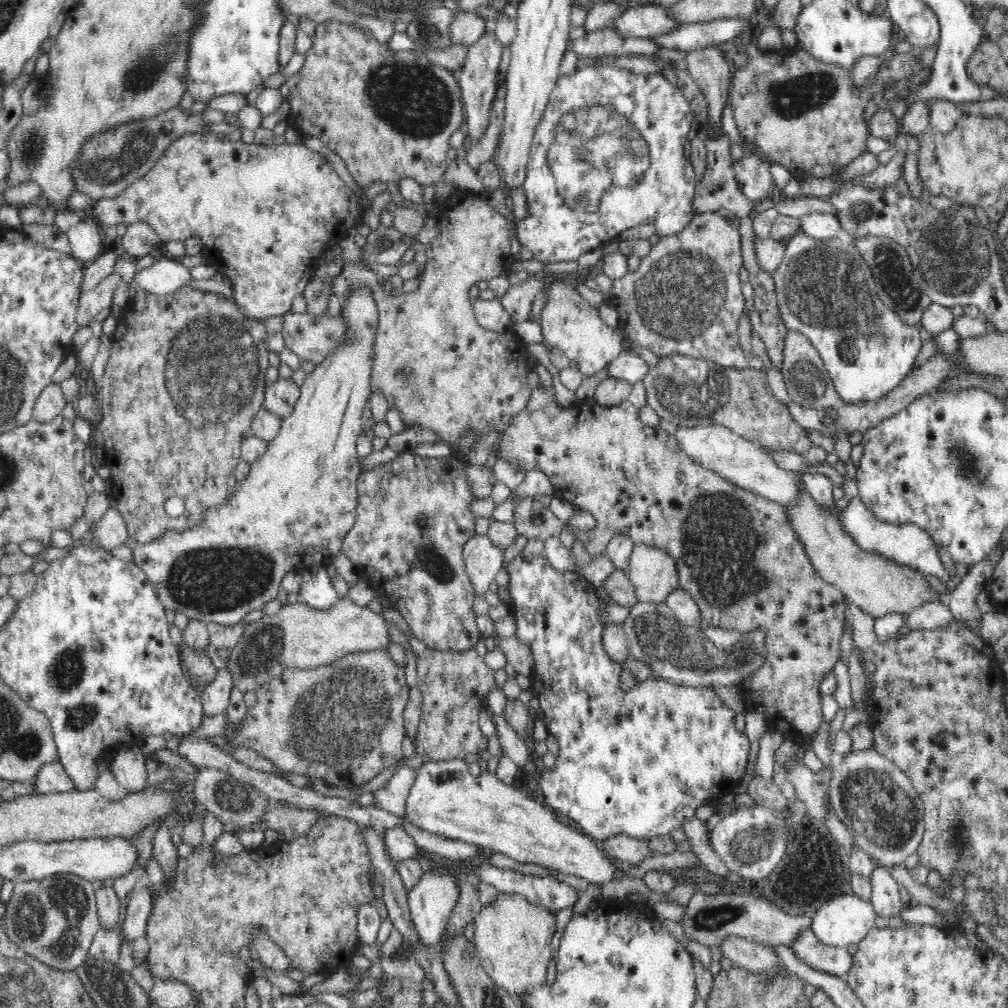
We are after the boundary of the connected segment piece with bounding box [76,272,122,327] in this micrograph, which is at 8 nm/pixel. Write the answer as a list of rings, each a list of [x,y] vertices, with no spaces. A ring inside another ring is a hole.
[[[112,272],[108,278],[104,278],[100,284],[90,292],[82,292],[78,302],[76,320],[79,326],[86,326],[94,320],[100,310],[109,308],[113,299],[113,292],[116,285],[122,281],[122,277]]]

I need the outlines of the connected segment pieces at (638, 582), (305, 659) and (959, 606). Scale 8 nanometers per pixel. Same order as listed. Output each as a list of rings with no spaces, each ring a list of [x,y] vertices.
[[[635,544],[629,558],[629,577],[636,598],[644,603],[665,603],[667,597],[679,589],[679,576],[674,559],[665,550],[645,544]]]
[[[340,598],[326,610],[313,609],[303,602],[286,604],[276,614],[265,615],[248,623],[240,640],[231,648],[227,669],[233,684],[242,693],[256,691],[262,683],[282,674],[288,667],[313,669],[329,665],[350,653],[388,650],[388,627],[381,614]]]
[[[995,550],[983,561],[971,565],[962,582],[949,594],[946,604],[950,607],[954,620],[963,625],[963,621],[969,622],[973,627],[981,621],[983,613],[978,609],[976,599],[984,589],[988,574],[992,574],[992,566],[996,566],[996,558],[1000,558],[1000,550]]]

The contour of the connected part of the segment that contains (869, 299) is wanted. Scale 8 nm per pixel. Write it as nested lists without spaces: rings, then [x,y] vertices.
[[[800,232],[796,236],[789,238],[785,243],[784,260],[782,260],[779,267],[772,274],[772,278],[775,284],[781,319],[784,321],[787,330],[800,331],[817,348],[817,351],[823,358],[824,366],[827,368],[827,372],[833,381],[840,404],[862,404],[866,401],[875,401],[877,398],[888,394],[893,388],[896,388],[904,380],[904,377],[909,374],[912,364],[914,364],[914,360],[916,360],[916,356],[920,352],[924,335],[916,326],[906,325],[905,322],[902,322],[900,317],[890,312],[881,301],[876,292],[877,282],[874,280],[869,266],[864,262],[863,257],[859,254],[854,244],[841,242],[840,238],[836,236],[830,240],[818,240],[817,238],[809,237],[806,233]]]

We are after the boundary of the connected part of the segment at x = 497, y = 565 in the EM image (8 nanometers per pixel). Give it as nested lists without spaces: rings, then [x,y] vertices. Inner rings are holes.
[[[475,535],[464,544],[462,557],[475,595],[483,596],[489,591],[496,574],[502,570],[504,549],[496,546],[487,536]]]

